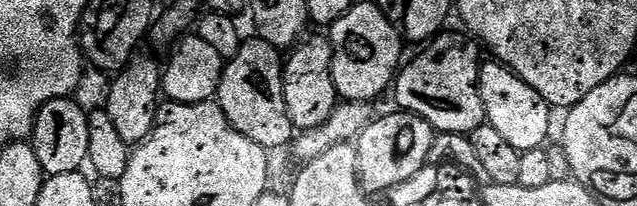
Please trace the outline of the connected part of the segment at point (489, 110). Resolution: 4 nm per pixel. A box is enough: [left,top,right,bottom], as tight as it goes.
[480,60,553,152]

